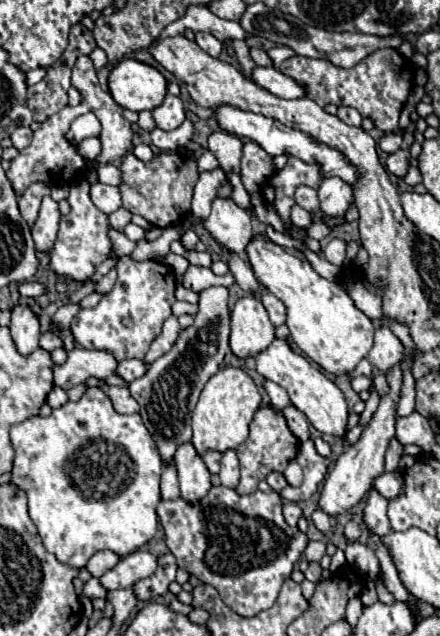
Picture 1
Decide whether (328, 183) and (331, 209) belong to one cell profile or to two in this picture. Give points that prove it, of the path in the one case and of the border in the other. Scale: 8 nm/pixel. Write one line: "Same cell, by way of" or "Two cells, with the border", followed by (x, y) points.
Same cell, by way of (336, 198)

